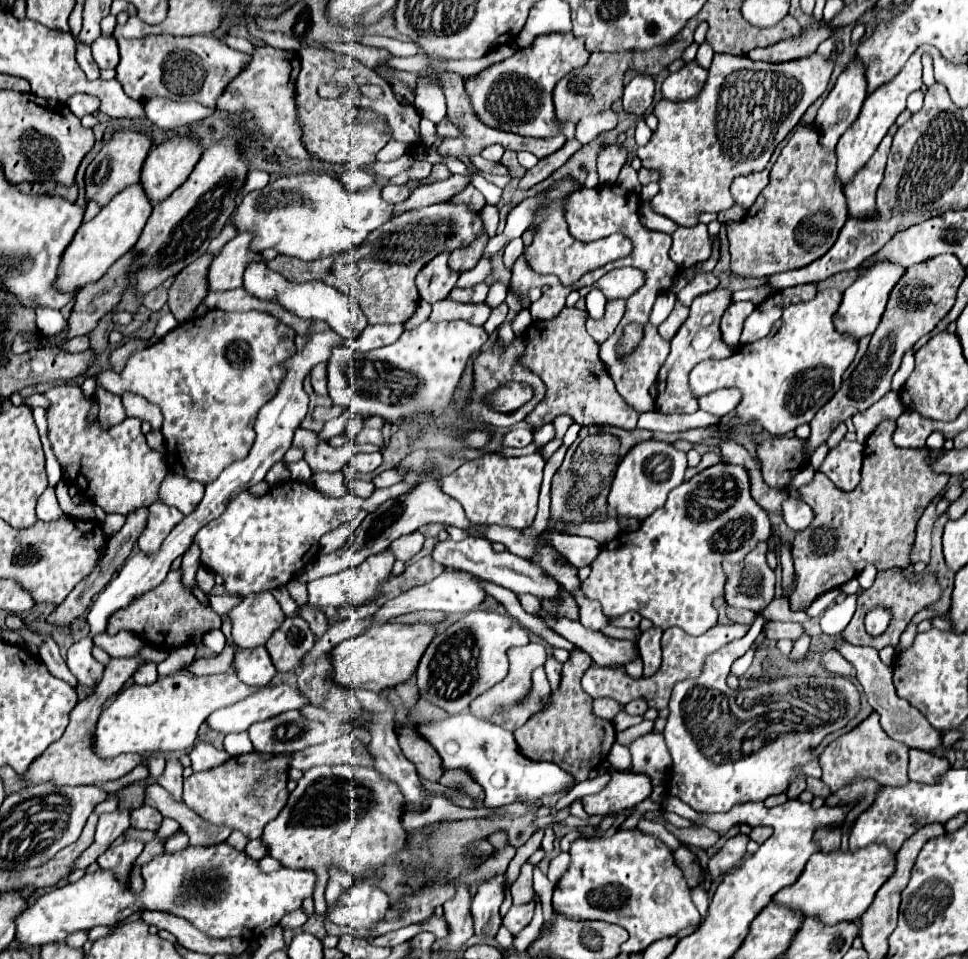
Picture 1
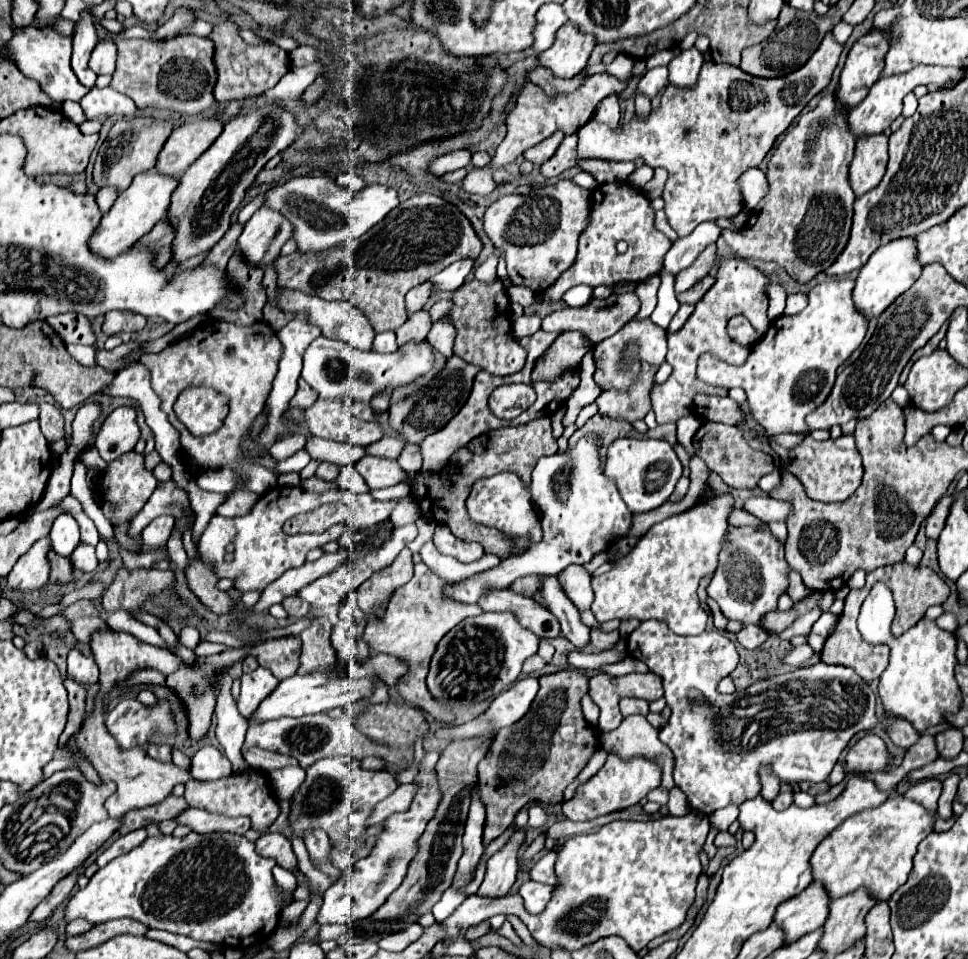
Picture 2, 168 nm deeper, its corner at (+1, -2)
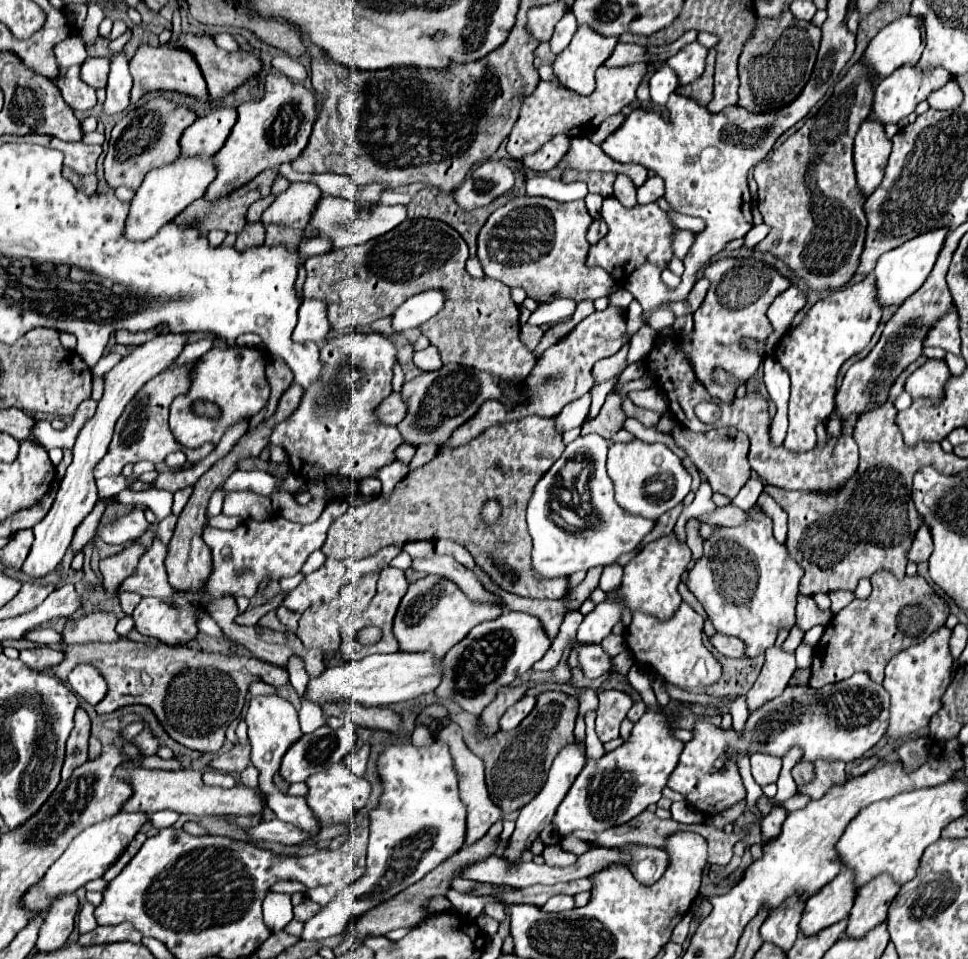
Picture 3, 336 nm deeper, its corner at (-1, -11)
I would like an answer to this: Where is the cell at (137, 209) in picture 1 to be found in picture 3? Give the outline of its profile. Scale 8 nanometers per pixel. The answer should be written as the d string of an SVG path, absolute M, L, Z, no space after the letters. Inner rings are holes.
M178 157L170 165L164 165L162 169L152 169L142 185L138 187L136 195L130 201L130 211L126 217L124 225L124 237L128 241L146 241L154 237L168 221L172 221L182 209L186 209L192 201L204 195L206 187L214 179L214 167L212 167L212 157Z

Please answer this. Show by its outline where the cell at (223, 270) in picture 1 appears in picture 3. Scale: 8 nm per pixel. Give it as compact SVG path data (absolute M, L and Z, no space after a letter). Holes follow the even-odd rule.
M292 183L262 215L262 225L282 225L301 233L320 197L320 187L314 183Z

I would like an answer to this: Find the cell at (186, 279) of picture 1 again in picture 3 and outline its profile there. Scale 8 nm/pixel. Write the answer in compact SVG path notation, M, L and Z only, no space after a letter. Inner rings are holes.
M272 195L266 197L266 199L262 199L262 201L256 201L256 203L248 209L248 215L246 215L248 223L258 223L258 221L260 221L260 215L266 211L266 207L268 207L272 201L274 201Z

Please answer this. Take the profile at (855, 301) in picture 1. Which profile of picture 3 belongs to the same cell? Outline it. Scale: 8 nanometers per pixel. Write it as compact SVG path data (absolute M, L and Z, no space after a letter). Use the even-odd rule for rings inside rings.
M934 229L930 233L922 233L922 235L906 241L904 245L880 255L874 275L876 275L876 299L884 309L902 305L910 295L914 295L922 287L922 283L930 275L934 261L944 245L946 233L948 233L948 229Z

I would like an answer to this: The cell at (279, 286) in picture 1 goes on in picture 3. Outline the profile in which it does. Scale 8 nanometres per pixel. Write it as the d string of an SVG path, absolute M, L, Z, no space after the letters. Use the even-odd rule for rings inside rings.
M346 333L340 337L330 337L326 341L326 349L322 349L322 355L330 357L330 365L322 369L318 385L306 389L298 413L292 413L286 421L282 421L282 425L278 425L278 429L274 429L270 443L286 449L290 465L294 473L298 473L298 477L314 481L314 479L324 479L326 475L342 475L360 481L362 477L374 475L374 471L380 469L382 465L392 463L394 449L404 441L396 427L386 427L378 423L376 417L372 415L374 407L392 393L390 381L392 381L392 365L396 359L396 349L390 343L390 339L380 333Z

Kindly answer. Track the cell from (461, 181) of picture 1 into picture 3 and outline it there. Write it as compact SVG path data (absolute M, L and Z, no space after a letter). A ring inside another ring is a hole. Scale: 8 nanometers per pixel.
M634 63L626 67L614 67L614 69L598 67L596 89L588 97L580 97L578 93L572 93L570 89L562 87L556 81L554 83L540 81L536 91L524 99L520 117L508 137L508 145L506 145L508 155L512 159L522 159L524 155L538 151L544 143L548 143L558 133L566 133L572 137L592 135L604 119L620 113L626 105L630 105L636 99L636 89L642 83L646 71L648 71L646 63Z

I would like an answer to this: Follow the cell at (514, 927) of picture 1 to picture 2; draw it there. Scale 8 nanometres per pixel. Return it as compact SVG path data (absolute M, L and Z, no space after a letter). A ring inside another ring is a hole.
M526 880L526 882L522 882L522 886L518 888L518 894L524 898L526 910L528 910L530 914L538 914L538 912L544 910L544 906L548 904L548 900L552 898L552 886Z

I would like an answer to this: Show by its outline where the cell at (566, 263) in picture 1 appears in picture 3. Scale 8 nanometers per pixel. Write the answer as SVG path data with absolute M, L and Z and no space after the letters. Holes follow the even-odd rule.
M518 197L496 209L478 235L478 259L486 277L500 279L508 287L520 287L538 303L558 297L576 301L606 297L621 288L602 268L584 265L590 243L586 239L592 217L586 203L560 203L548 197Z

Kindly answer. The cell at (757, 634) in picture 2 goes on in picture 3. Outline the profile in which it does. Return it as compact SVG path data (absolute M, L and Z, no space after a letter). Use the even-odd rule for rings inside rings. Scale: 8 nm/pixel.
M716 633L710 641L718 649L718 653L722 653L726 657L744 657L746 655L746 645L738 637L728 637L728 635Z

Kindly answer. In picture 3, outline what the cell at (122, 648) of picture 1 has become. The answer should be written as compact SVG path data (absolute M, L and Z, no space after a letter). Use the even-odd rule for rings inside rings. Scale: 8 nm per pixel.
M32 629L24 637L34 643L42 643L42 645L60 645L62 643L62 633L58 633L54 629Z

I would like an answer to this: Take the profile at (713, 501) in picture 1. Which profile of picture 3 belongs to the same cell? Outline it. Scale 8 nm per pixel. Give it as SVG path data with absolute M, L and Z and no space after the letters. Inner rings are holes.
M676 533L664 535L652 543L648 543L626 567L624 567L624 577L620 587L612 589L606 595L604 603L598 603L592 613L588 613L578 629L578 643L600 643L606 635L610 635L612 627L622 621L624 609L628 611L640 611L646 615L652 615L660 621L668 621L676 615L682 597L678 593L680 577L688 563L692 561L690 549L684 541L676 537Z

